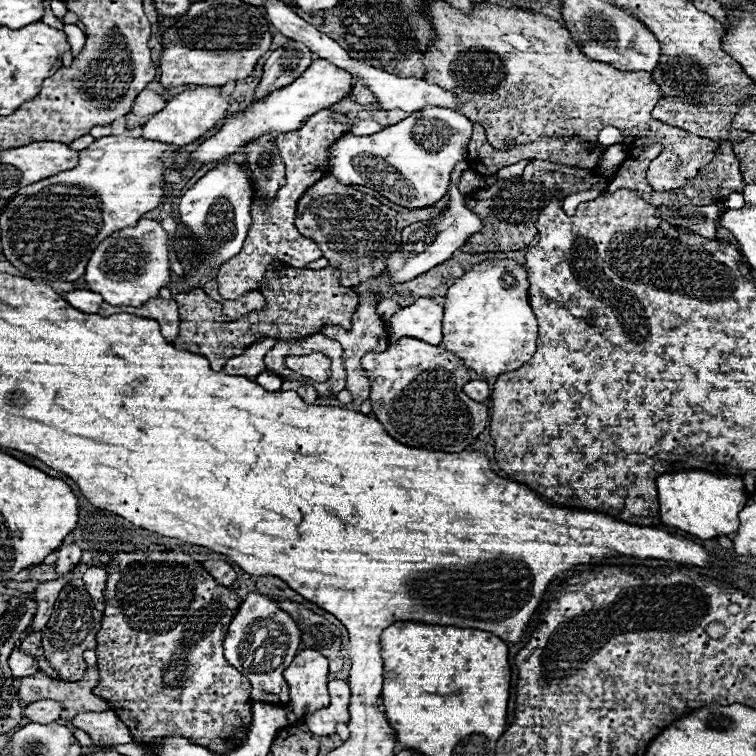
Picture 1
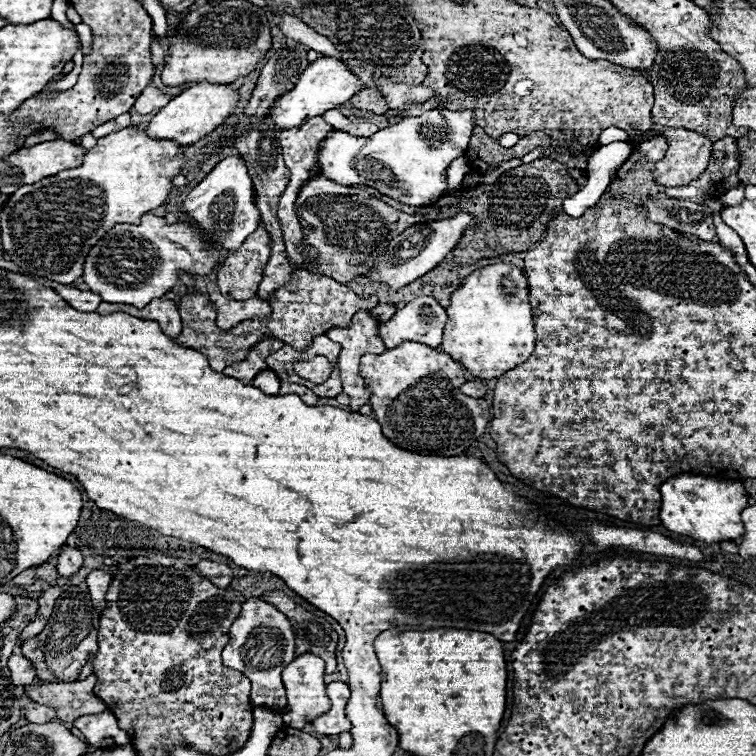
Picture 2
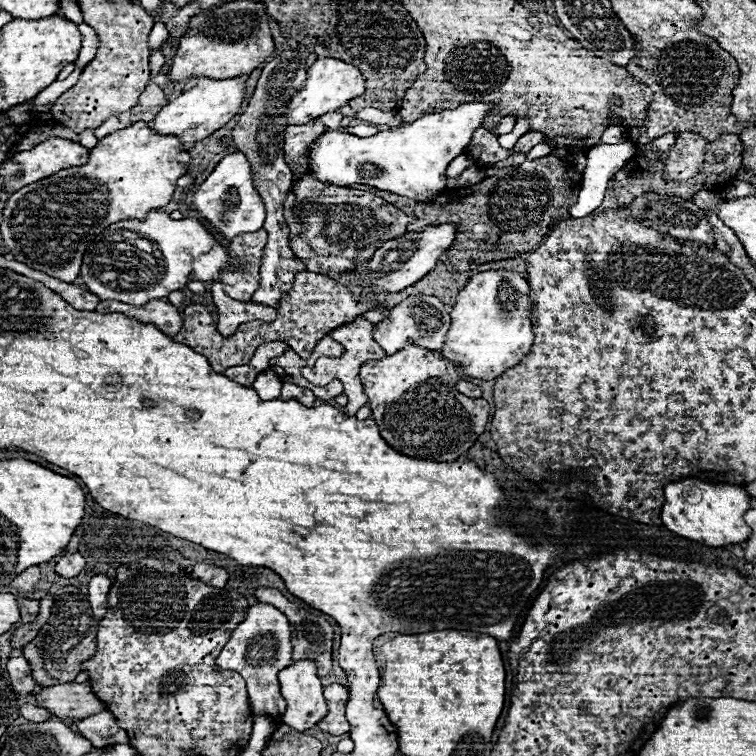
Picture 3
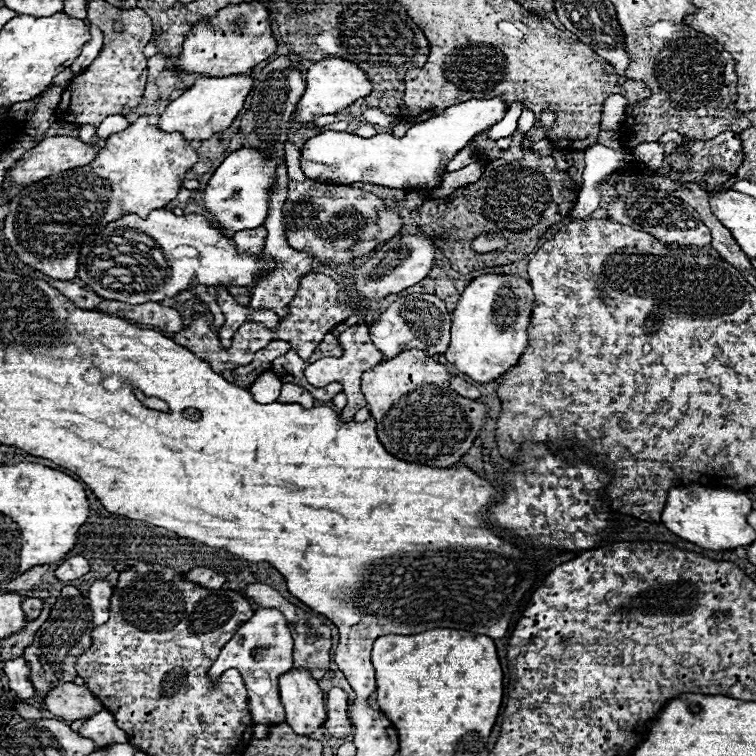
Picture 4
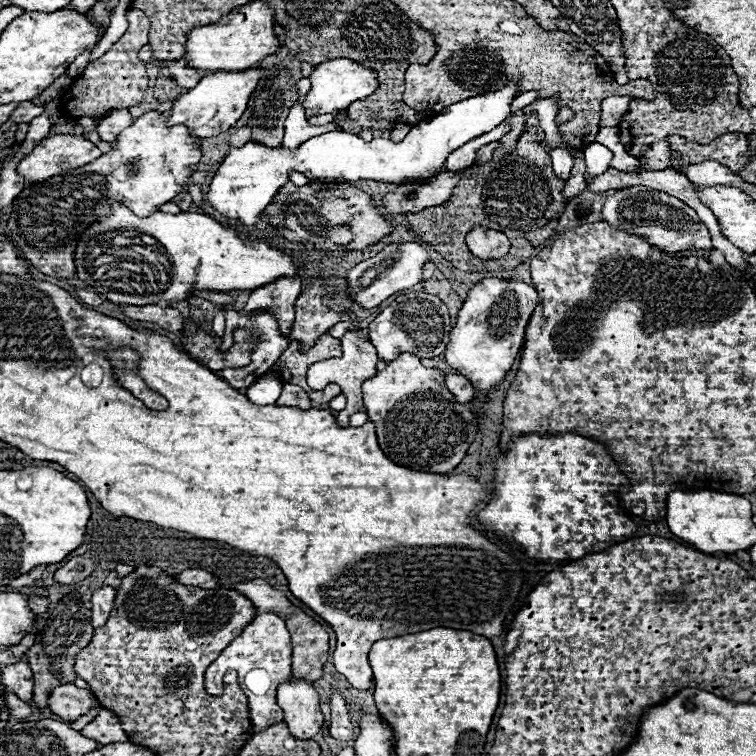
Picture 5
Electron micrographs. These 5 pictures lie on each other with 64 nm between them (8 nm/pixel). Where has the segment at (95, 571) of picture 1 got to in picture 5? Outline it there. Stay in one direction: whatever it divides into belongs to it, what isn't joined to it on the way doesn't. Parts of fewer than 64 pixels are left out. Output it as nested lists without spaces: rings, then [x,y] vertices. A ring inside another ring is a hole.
[[[102,586],[98,590],[94,590],[92,594],[92,624],[94,628],[100,628],[104,626],[104,622],[108,620],[108,614],[114,606],[114,596],[116,596],[116,590],[112,586]]]

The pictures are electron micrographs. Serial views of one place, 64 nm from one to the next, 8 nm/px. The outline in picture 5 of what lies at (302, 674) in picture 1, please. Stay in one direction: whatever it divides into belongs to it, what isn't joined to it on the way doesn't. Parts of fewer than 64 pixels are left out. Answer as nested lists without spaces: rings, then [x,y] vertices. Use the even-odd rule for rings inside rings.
[[[290,678],[278,686],[278,706],[284,710],[284,722],[292,736],[310,740],[324,724],[320,710],[320,694],[312,682],[304,678]]]

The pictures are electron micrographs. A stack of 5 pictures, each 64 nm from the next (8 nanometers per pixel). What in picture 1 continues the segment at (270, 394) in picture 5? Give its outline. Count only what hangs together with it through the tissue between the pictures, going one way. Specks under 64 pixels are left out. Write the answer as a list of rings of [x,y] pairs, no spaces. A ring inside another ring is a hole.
[[[264,372],[264,374],[260,374],[258,378],[256,378],[256,382],[262,386],[262,388],[268,388],[268,390],[280,390],[280,386],[282,386],[282,380],[280,380],[280,376],[276,376],[276,374],[272,374],[272,372]]]

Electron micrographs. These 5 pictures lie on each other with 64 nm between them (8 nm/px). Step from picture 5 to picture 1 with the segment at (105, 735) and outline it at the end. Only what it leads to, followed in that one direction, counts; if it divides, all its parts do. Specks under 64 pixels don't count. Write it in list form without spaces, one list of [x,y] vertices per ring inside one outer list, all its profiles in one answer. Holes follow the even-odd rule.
[[[108,710],[108,712],[82,712],[78,714],[72,724],[80,730],[84,730],[94,744],[126,744],[132,742],[130,730],[120,722],[120,718]]]

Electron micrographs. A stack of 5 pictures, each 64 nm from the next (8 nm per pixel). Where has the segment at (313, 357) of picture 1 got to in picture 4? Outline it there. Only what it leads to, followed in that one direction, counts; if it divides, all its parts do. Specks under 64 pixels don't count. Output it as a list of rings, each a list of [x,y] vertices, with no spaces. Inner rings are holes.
[[[354,324],[354,326],[346,328],[346,330],[342,330],[342,332],[338,334],[338,342],[340,342],[340,346],[344,348],[344,356],[334,358],[334,360],[321,358],[309,364],[304,370],[306,380],[308,380],[312,386],[316,386],[316,388],[326,386],[328,382],[340,382],[340,384],[344,386],[344,394],[348,396],[348,404],[346,404],[346,408],[342,408],[342,412],[340,412],[340,416],[342,416],[344,422],[350,422],[350,420],[354,418],[354,414],[356,414],[360,408],[366,406],[366,398],[364,398],[364,394],[360,392],[360,376],[362,376],[362,372],[368,370],[368,368],[372,368],[372,366],[376,366],[376,364],[384,358],[384,354],[372,344],[368,330],[370,330],[368,324]]]

